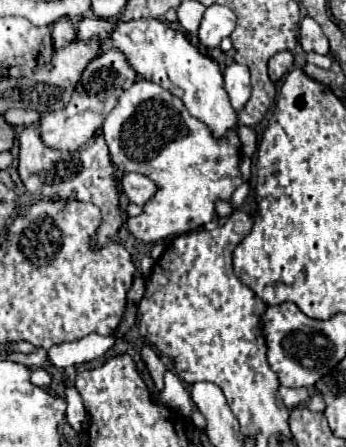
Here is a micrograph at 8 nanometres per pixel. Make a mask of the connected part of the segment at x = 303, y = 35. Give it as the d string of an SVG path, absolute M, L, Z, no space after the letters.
M306 17L300 23L300 47L304 51L304 55L308 53L318 53L318 55L328 55L328 39L322 33L320 25Z

